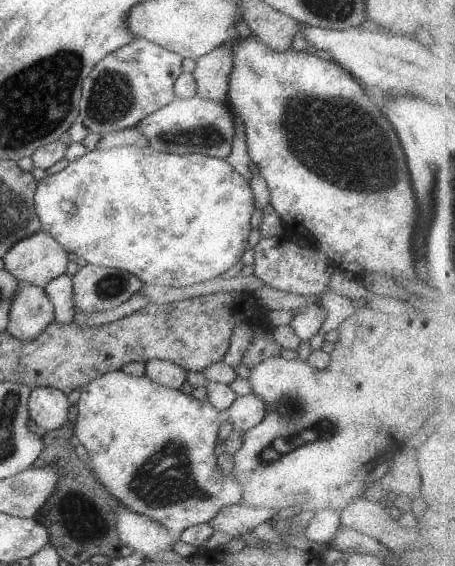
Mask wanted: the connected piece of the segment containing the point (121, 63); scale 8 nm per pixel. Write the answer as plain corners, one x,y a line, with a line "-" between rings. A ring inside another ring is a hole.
133,37
125,46
120,46
96,62
81,81
78,117
83,126
100,135
133,127
176,97
172,86
182,73
181,65
182,58
178,54

